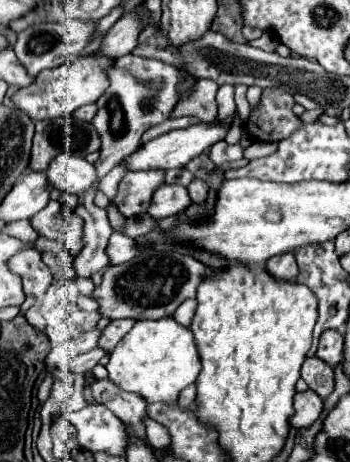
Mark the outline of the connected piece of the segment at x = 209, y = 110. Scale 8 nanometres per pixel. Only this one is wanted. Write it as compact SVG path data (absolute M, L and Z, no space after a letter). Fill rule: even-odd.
M200 79L194 87L194 91L178 103L178 107L172 111L172 117L194 117L200 123L210 123L216 121L218 117L218 105L216 105L216 91L218 85L210 79Z

